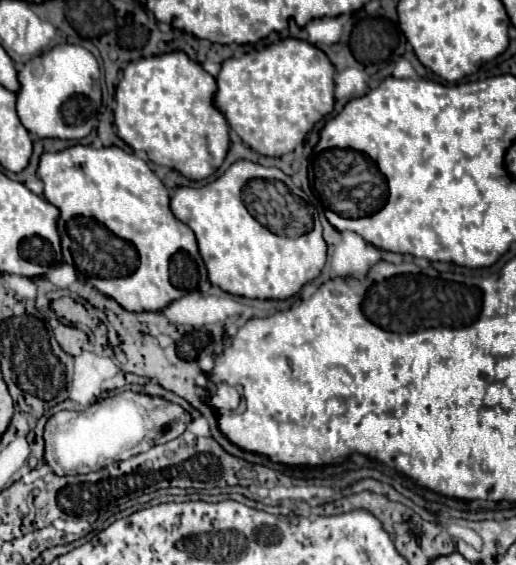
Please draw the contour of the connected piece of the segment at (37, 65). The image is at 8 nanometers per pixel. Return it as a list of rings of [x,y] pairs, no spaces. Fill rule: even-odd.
[[[59,44],[29,62],[25,62],[19,72],[19,92],[17,92],[17,114],[21,124],[39,138],[63,138],[63,140],[79,140],[85,138],[95,126],[101,110],[101,84],[99,84],[99,66],[95,56],[75,44]]]

